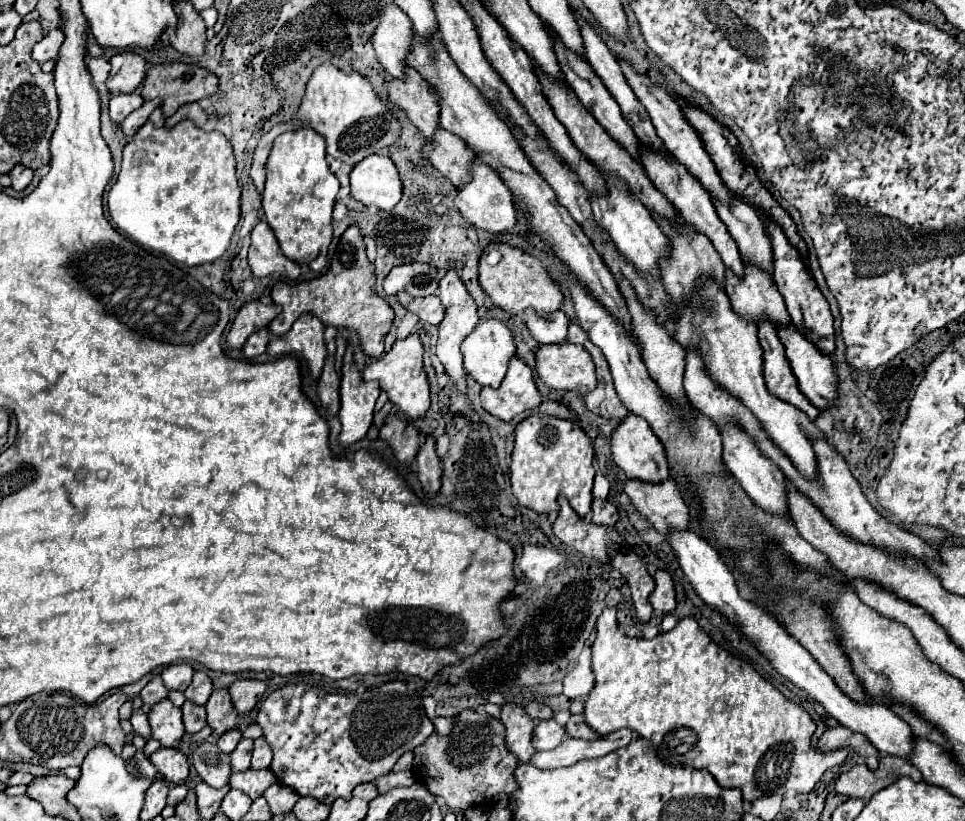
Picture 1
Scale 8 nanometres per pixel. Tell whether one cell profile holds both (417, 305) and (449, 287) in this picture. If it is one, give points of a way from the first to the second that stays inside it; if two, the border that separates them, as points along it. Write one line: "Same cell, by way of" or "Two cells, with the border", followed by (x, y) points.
Two cells, with the border (436, 294), (445, 308), (444, 319), (442, 320), (442, 322), (440, 322), (440, 325), (438, 325)

